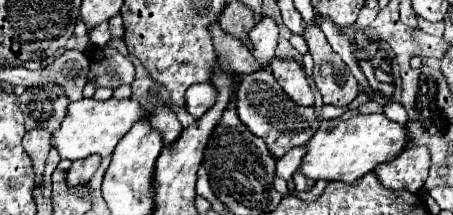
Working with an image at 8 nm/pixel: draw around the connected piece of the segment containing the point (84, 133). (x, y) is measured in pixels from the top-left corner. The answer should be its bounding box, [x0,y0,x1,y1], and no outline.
[52,98,148,160]

